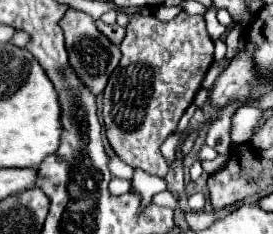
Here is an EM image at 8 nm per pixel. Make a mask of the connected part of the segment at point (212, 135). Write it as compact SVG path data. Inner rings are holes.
M228 104L222 108L220 116L210 124L208 136L206 136L206 144L214 150L220 152L220 156L224 156L228 152L228 142L230 142L230 118L236 112L236 108L240 108L238 104Z

